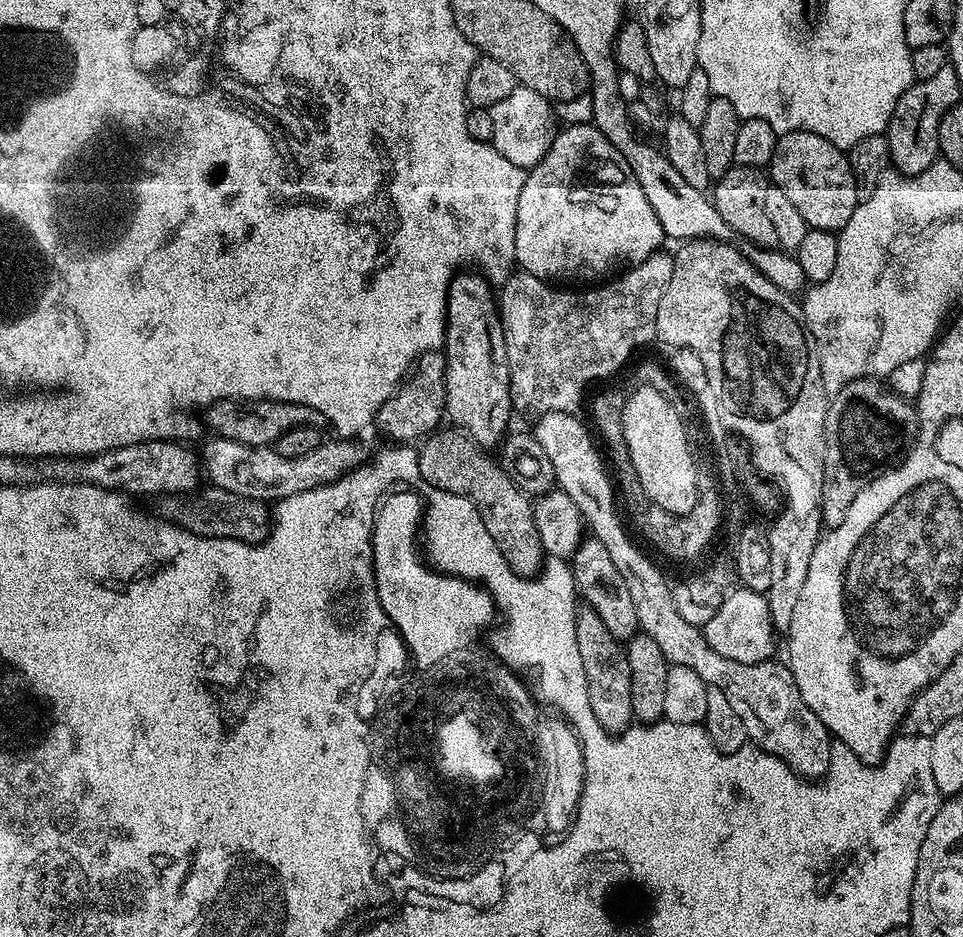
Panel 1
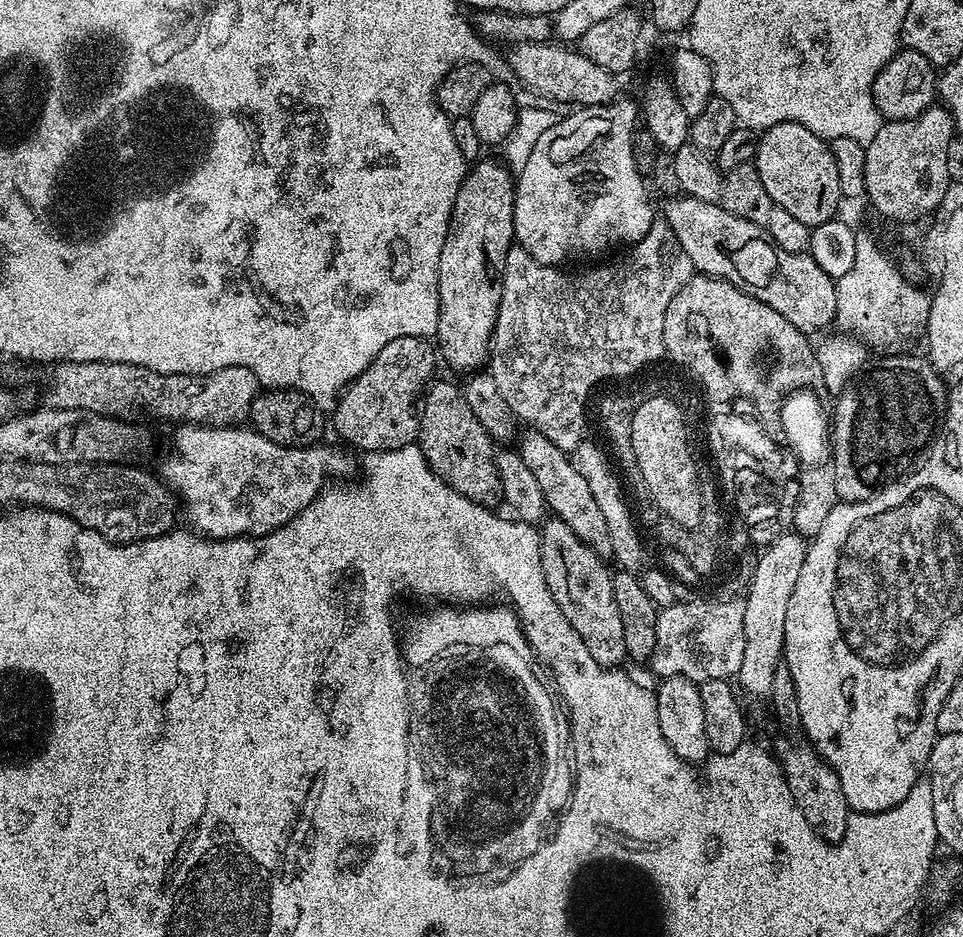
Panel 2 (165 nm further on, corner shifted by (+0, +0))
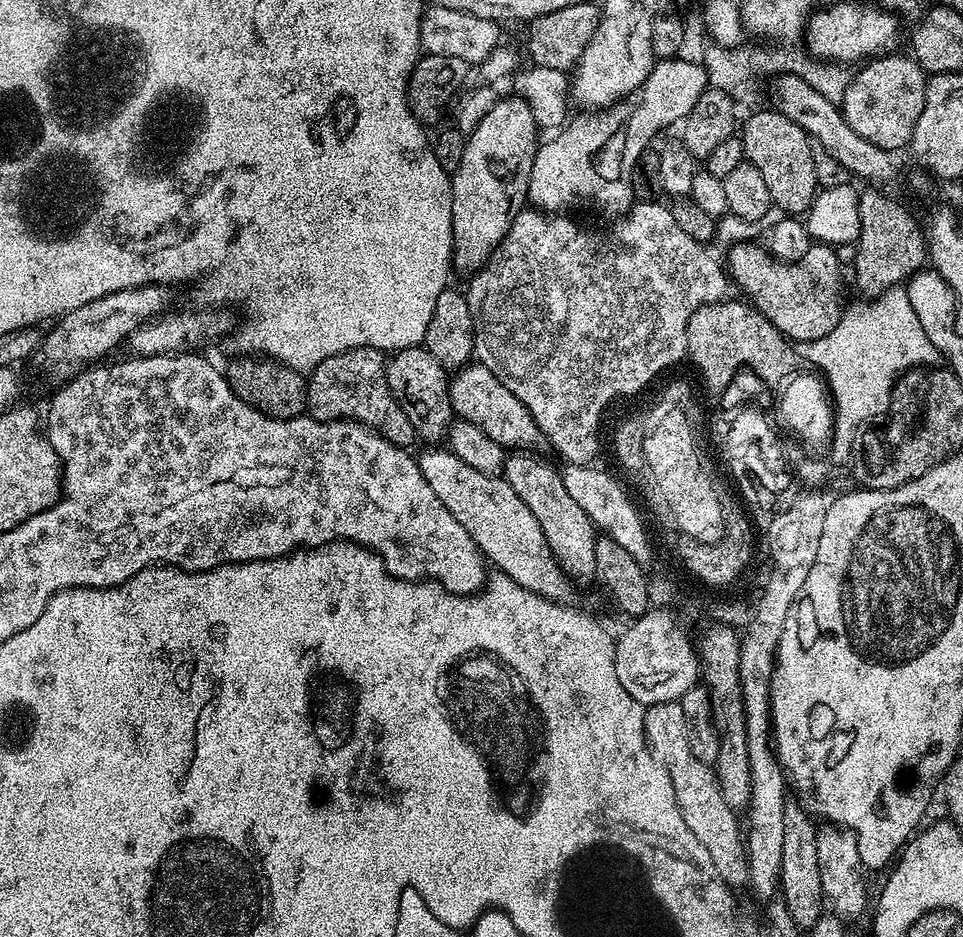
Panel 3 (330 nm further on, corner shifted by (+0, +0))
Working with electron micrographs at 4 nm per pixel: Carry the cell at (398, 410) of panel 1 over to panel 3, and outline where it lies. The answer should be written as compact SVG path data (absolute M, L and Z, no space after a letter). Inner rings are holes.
M351 348L342 354L326 358L307 377L307 415L314 420L352 420L363 424L382 438L394 442L399 448L417 443L418 437L410 418L394 398L384 369L386 356L378 348Z

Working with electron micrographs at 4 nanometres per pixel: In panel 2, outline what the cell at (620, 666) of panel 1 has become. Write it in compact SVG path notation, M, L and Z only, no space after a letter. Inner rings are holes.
M557 518L545 519L539 529L539 534L542 570L547 572L550 579L554 581L558 599L567 603L569 619L578 638L582 638L582 642L586 642L586 650L590 650L594 662L598 662L603 668L623 665L622 662L625 662L626 655L622 638L622 614L618 614L618 602L614 602L613 573L608 572L607 566L604 565L607 564L605 559L594 550L590 550L590 546L586 546L586 542L582 542L582 538L578 538L578 534L574 534L574 530L570 530L570 526L566 526L566 522Z

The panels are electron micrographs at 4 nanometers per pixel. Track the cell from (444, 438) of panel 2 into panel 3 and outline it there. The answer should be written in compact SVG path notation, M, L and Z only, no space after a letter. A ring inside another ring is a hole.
M404 346L387 357L384 369L390 390L402 406L410 426L414 426L417 437L424 442L440 442L447 437L448 427L453 422L454 413L448 385L449 369L444 368L423 346Z

